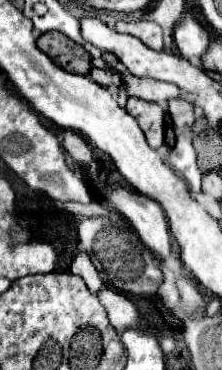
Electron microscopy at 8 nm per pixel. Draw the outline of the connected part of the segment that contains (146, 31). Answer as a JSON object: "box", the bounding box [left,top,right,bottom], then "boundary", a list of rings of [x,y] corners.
{"box":[116,21,162,51],"boundary":[[[118,21],[116,31],[138,37],[150,49],[162,51],[162,29],[160,29],[160,25],[156,25],[152,21],[130,21],[130,23],[128,21]]]}

